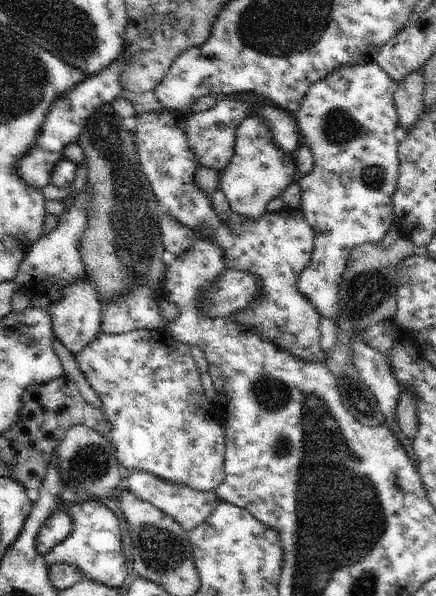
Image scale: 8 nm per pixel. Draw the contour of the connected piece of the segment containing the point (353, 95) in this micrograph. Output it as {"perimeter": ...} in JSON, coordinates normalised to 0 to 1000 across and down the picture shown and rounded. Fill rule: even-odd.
{"perimeter":[[[860,104],[784,112],[720,139],[677,191],[690,242],[718,253],[722,268],[718,289],[681,299],[690,312],[688,352],[718,383],[722,404],[711,443],[686,460],[679,483],[686,500],[709,503],[736,532],[766,540],[780,523],[780,478],[805,423],[835,408],[872,409],[904,372],[899,334],[911,317],[917,279],[917,220],[904,174],[911,144],[911,138],[894,134],[888,121]]]}

